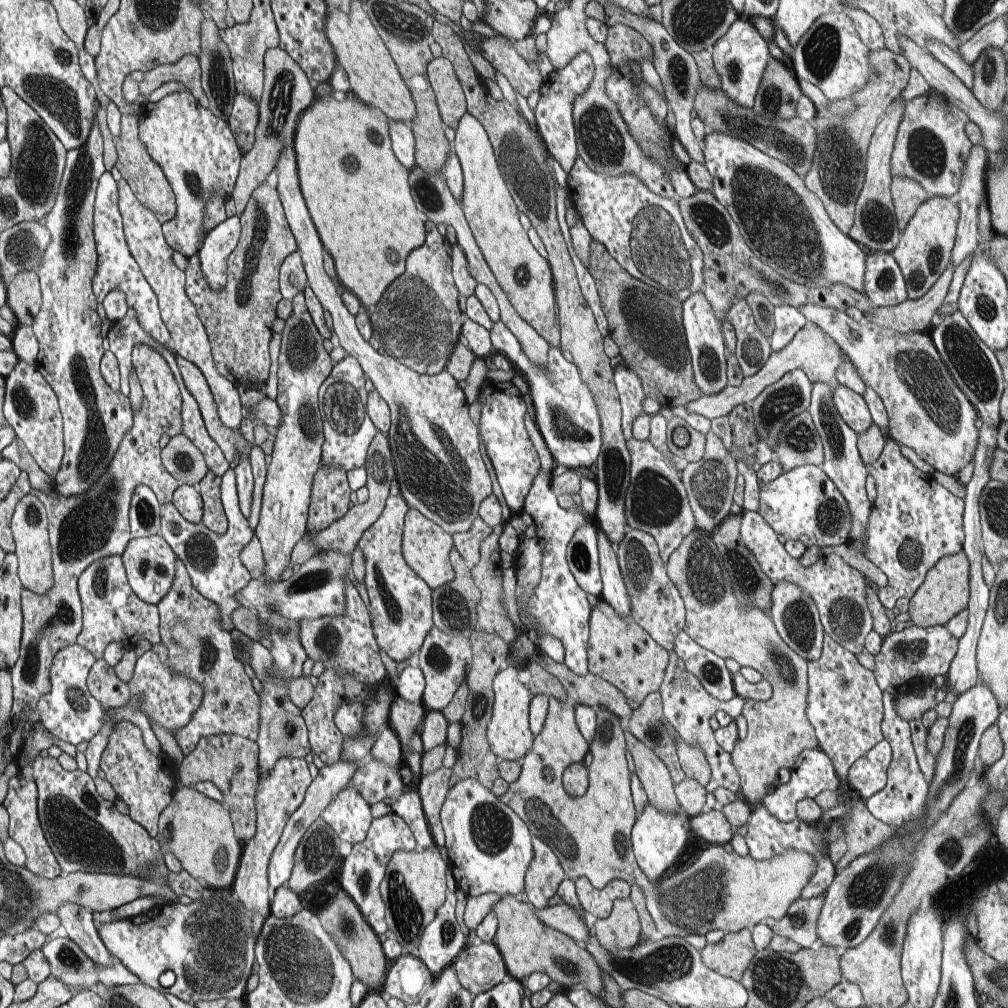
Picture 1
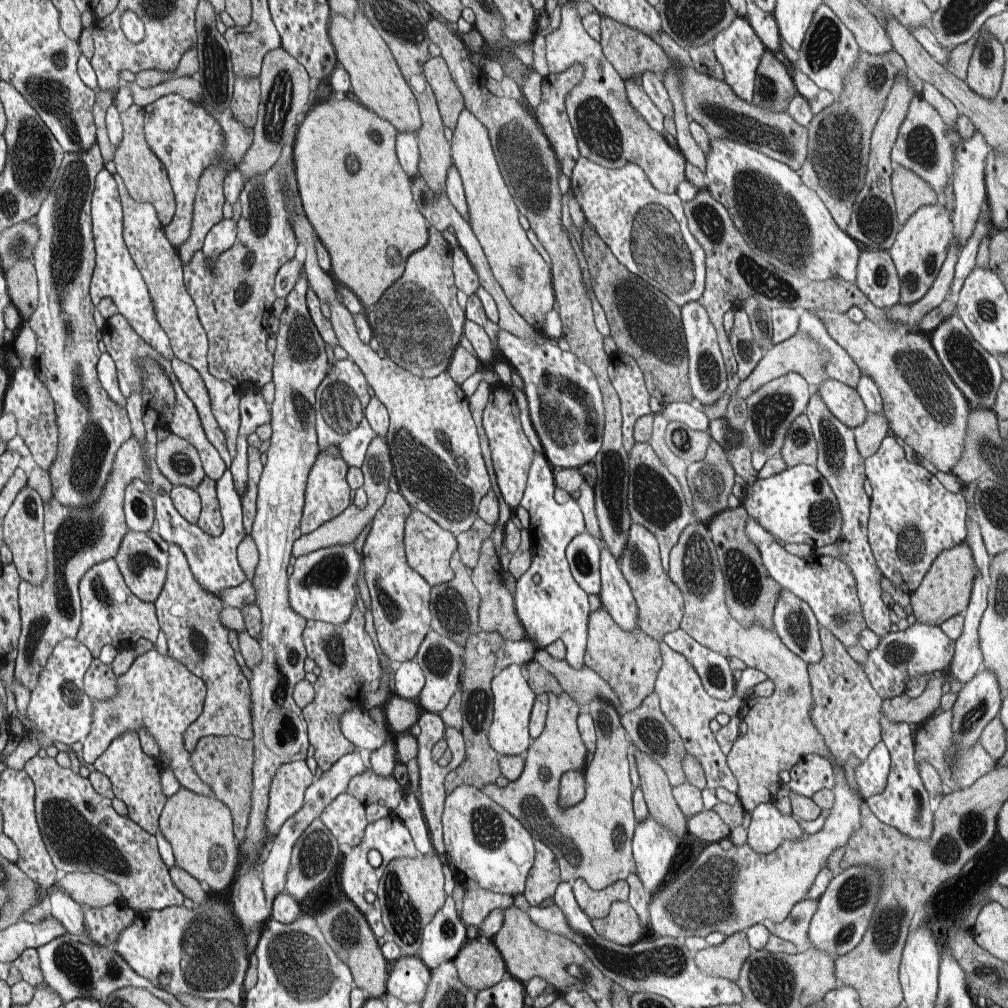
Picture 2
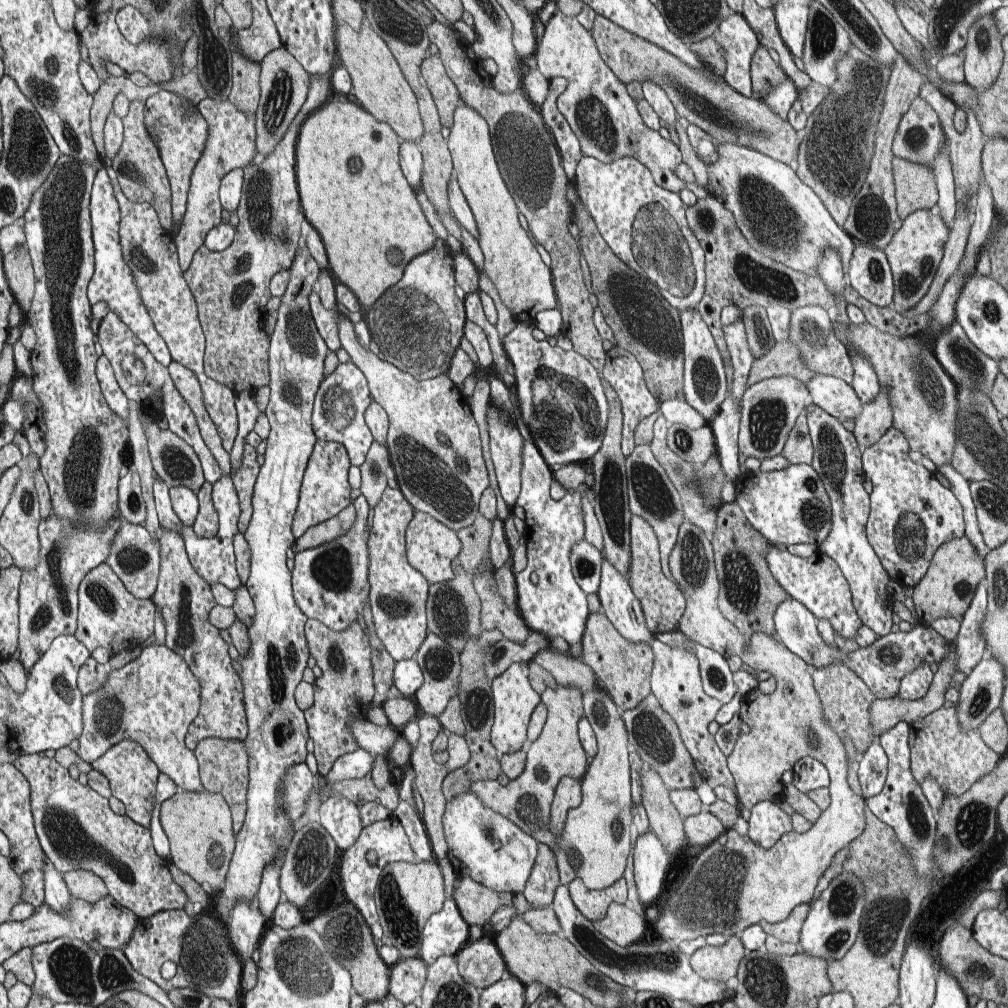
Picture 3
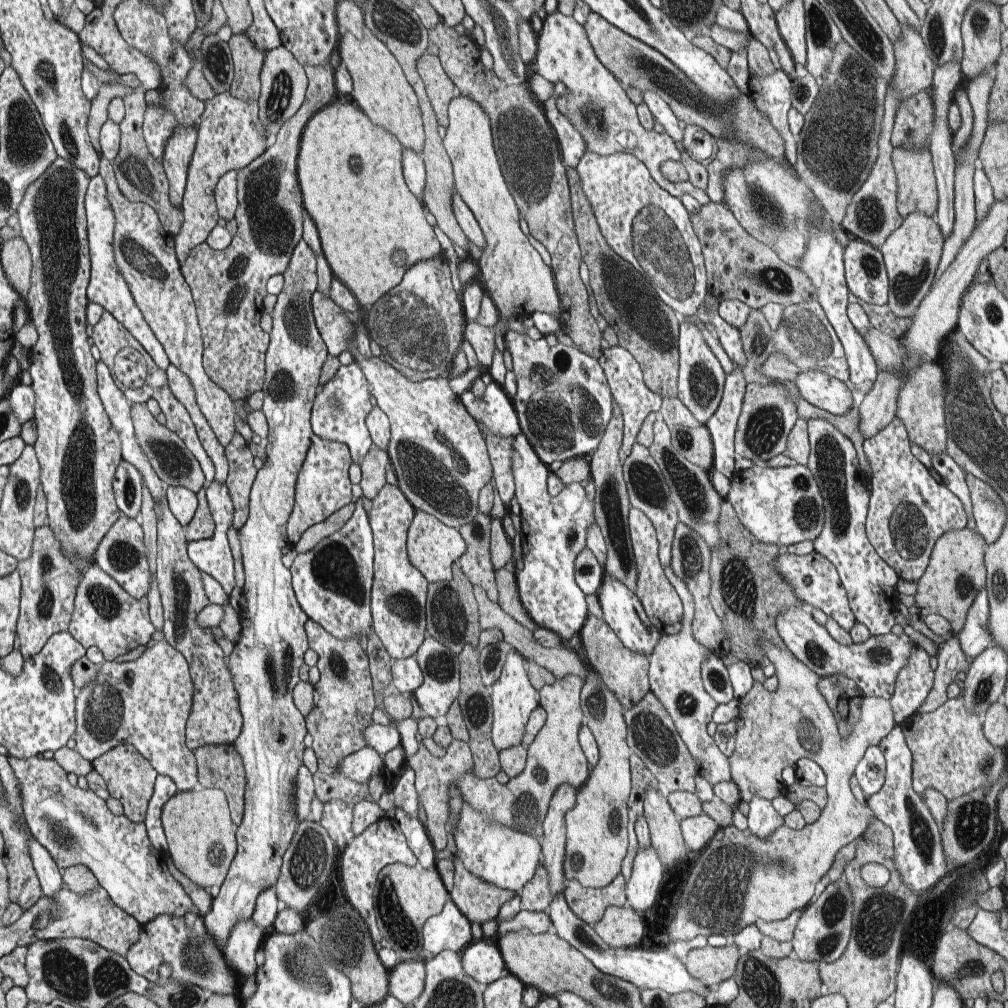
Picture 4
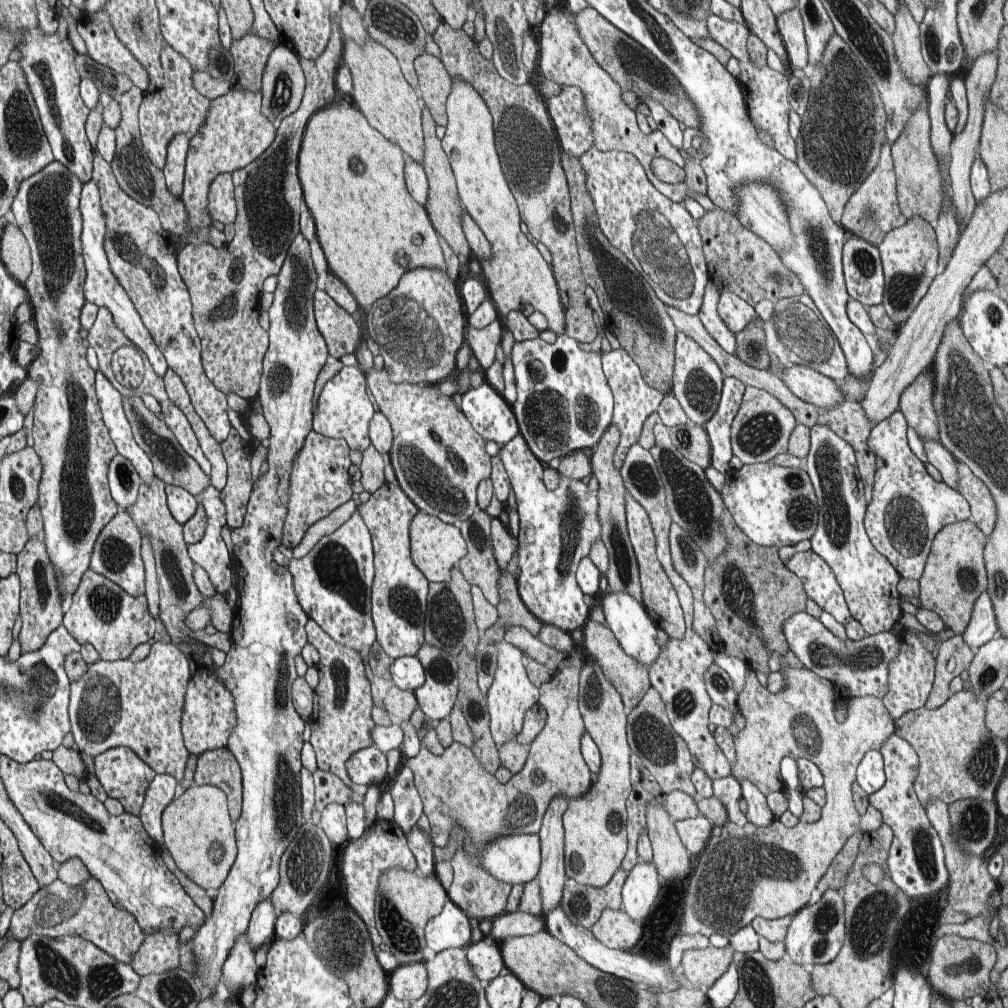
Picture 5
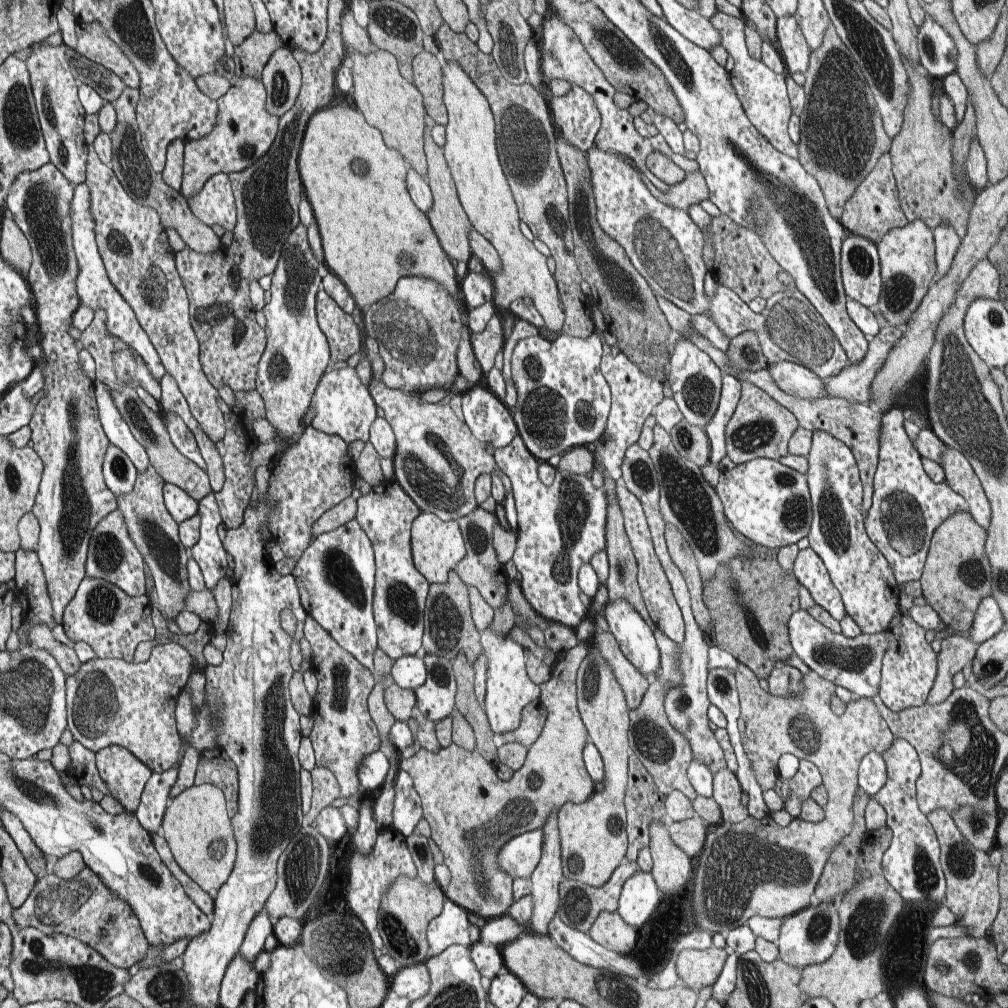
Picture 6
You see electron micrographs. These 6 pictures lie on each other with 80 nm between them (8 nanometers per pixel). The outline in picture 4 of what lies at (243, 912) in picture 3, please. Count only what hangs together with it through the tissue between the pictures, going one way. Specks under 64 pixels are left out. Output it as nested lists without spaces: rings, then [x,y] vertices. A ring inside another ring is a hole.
[[[252,917],[239,920],[232,927],[231,935],[222,951],[229,967],[241,976],[242,982],[257,971],[259,966],[254,961],[254,954],[262,948],[265,937],[265,932]]]

